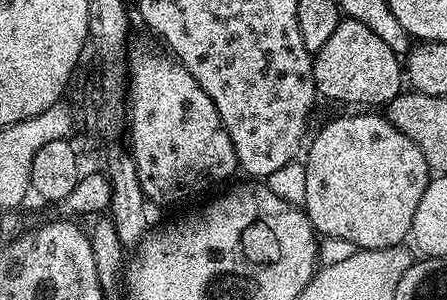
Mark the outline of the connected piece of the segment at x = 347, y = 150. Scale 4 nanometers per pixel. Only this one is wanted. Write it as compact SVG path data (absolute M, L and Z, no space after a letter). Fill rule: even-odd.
M349 112L353 114L345 114L342 118L335 118L327 123L317 135L312 135L311 141L307 146L307 153L304 155L305 171L307 172L307 196L305 197L305 205L303 207L306 214L309 215L309 223L312 224L314 231L318 235L327 238L342 238L343 240L351 240L351 244L355 244L362 250L374 250L375 248L387 248L388 246L400 246L410 237L412 221L415 217L415 210L419 206L419 200L423 197L423 192L427 188L431 179L431 171L427 160L423 156L423 152L419 152L419 148L411 140L407 140L407 136L403 136L403 132L399 132L399 128L395 128L389 122L388 118L377 112Z

